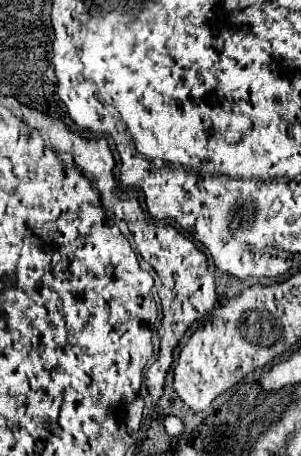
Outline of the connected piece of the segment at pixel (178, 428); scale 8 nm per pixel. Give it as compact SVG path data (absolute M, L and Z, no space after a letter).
M168 415L168 417L164 419L164 429L166 429L166 433L168 433L170 437L178 437L178 435L184 431L184 423L182 423L178 417Z

